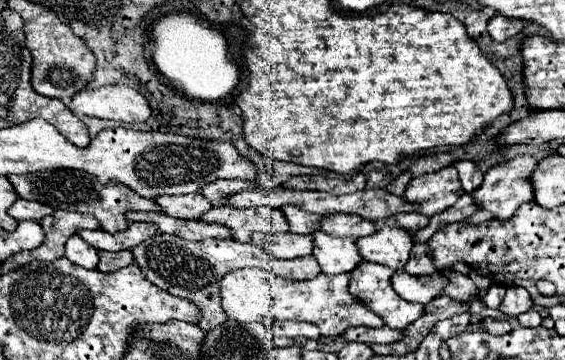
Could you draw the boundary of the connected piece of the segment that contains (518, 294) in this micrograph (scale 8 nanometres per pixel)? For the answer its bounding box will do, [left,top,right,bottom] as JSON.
[499,286,533,316]

